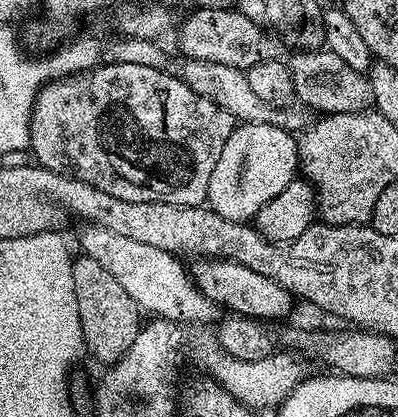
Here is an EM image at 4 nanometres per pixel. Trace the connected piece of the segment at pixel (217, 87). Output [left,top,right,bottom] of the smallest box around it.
[179,58,306,133]

